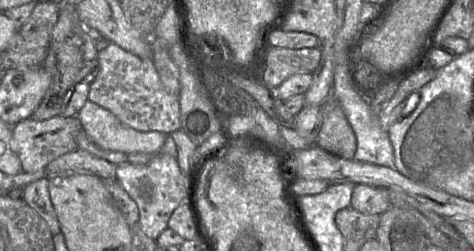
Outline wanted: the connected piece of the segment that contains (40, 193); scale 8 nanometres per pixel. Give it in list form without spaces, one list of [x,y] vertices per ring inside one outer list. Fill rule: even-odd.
[[[43,177],[23,188],[24,200],[32,207],[47,223],[51,233],[61,233],[57,213],[49,192],[49,179]]]

